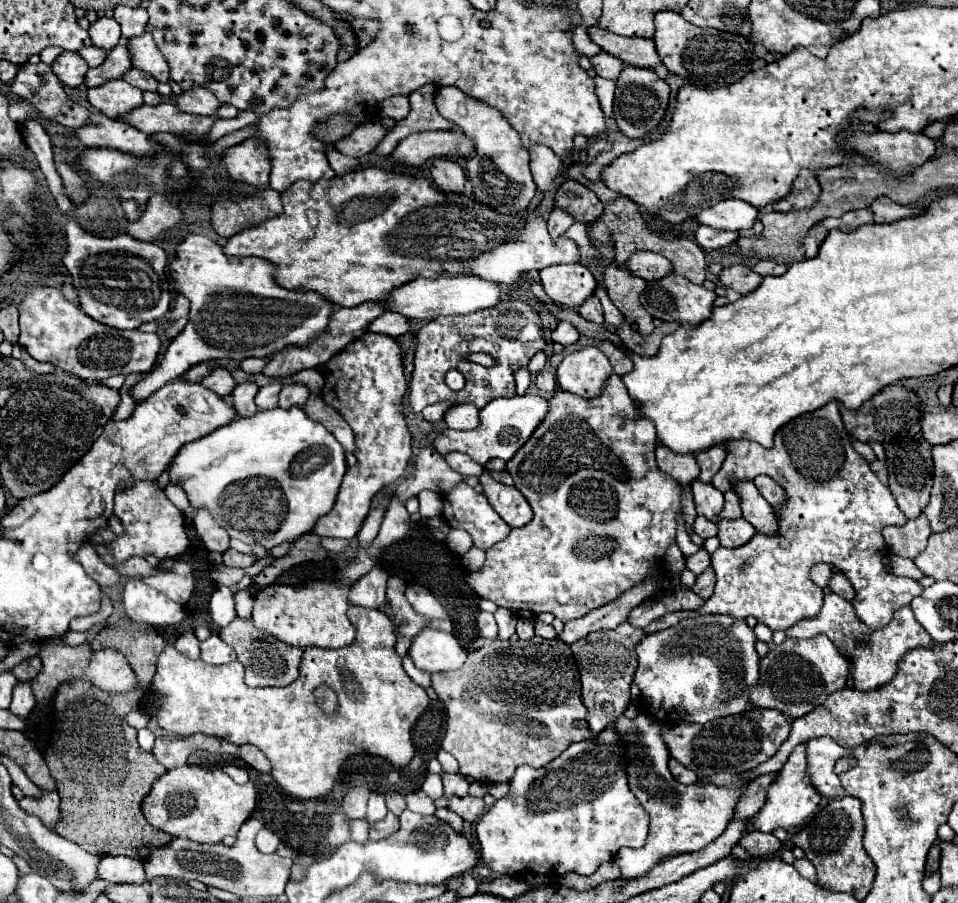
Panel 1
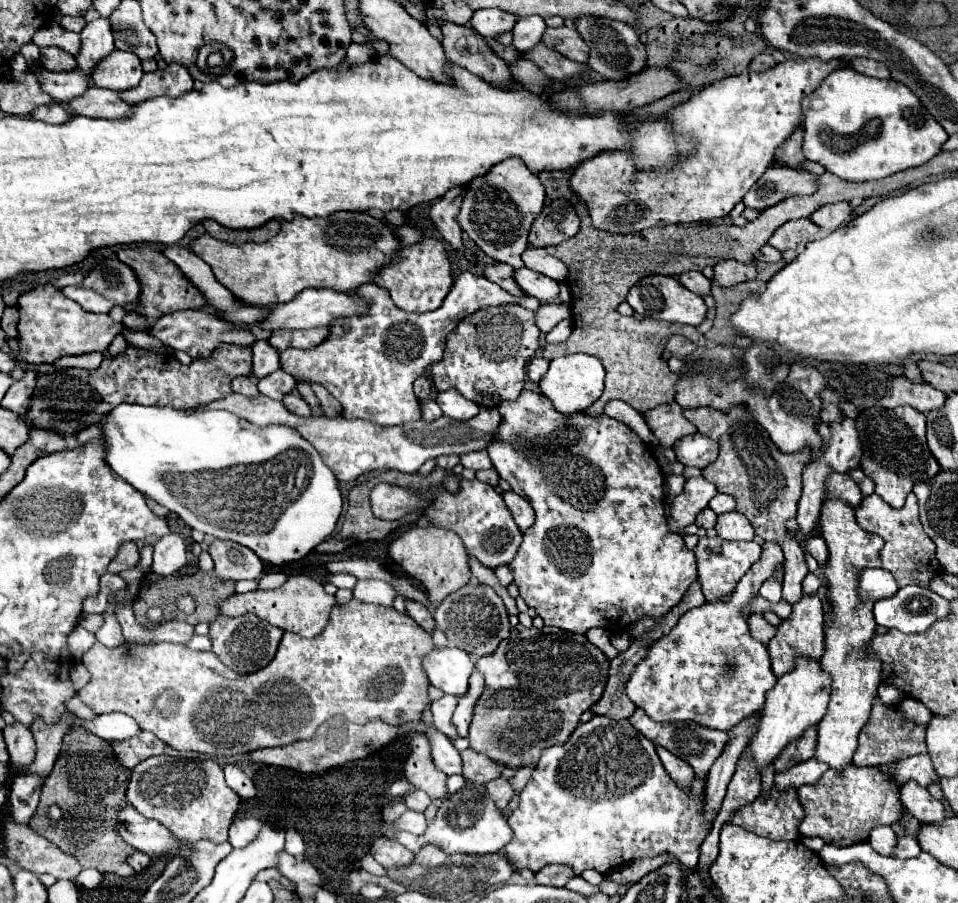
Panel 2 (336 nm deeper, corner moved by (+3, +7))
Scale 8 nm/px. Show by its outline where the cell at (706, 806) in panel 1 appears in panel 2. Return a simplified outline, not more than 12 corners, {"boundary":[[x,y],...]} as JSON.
{"boundary":[[819,660],[767,692],[747,750],[757,768],[819,724],[827,676]]}

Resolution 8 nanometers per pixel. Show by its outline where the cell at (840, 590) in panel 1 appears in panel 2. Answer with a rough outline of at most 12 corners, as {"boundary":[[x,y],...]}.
{"boundary":[[811,536],[805,550],[819,562],[827,562],[827,544],[823,538]]}

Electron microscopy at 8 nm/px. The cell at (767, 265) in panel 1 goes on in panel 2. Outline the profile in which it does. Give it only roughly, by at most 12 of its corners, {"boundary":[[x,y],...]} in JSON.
{"boundary":[[765,244],[755,254],[761,262],[779,262],[781,252]]}

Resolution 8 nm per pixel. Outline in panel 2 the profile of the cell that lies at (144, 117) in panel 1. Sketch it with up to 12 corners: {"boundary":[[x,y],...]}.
{"boundary":[[89,86],[69,102],[87,118],[125,118],[131,104],[119,92]]}

